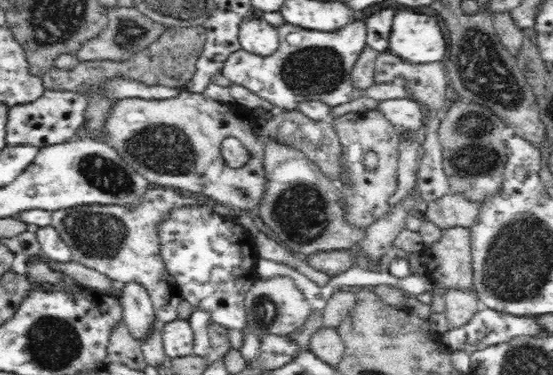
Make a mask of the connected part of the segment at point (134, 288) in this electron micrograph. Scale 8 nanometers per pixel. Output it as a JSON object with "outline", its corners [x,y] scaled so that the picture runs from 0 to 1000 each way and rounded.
{"outline":[[[237,747],[217,757],[221,781],[217,808],[221,848],[230,861],[235,883],[255,909],[269,864],[277,859],[282,835],[269,776],[253,752]]]}

